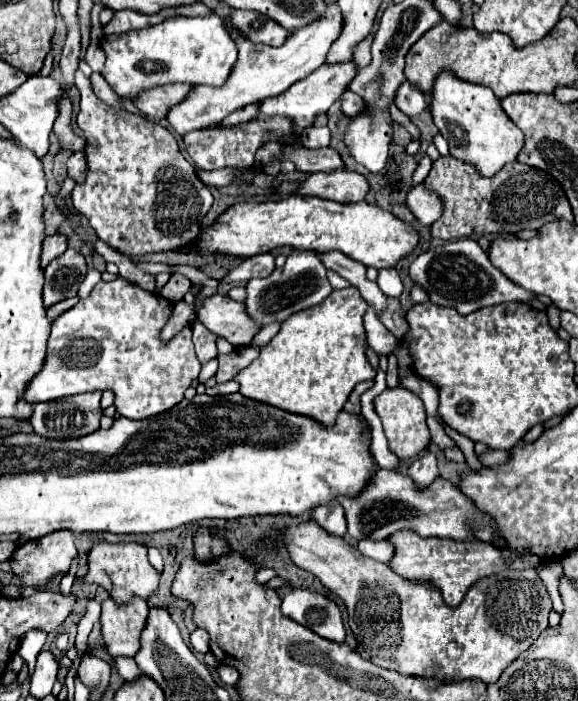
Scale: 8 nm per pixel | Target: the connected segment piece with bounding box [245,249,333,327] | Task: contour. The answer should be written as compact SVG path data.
M295 249L287 257L287 263L285 263L283 269L275 269L269 277L251 279L247 283L247 301L245 301L245 305L247 305L249 315L253 315L253 319L265 327L273 321L285 321L289 315L293 315L301 309L307 309L311 305L321 303L331 291L333 289L327 281L325 267L317 259L317 255L313 251L297 251Z

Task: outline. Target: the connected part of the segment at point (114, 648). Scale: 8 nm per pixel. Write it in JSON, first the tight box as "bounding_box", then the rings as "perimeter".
{"bounding_box":[101,599,147,657],"perimeter":[[[105,599],[101,607],[101,625],[109,655],[135,657],[141,647],[141,631],[147,625],[147,603],[143,599],[131,599],[127,605],[117,605],[113,599]]]}

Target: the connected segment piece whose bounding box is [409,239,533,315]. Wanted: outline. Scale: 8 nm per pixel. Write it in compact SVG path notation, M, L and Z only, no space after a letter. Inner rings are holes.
M473 239L447 241L435 249L421 253L411 263L409 273L411 273L411 279L429 293L435 305L453 307L461 315L469 315L481 307L499 305L505 301L531 301L533 299L533 293L505 279L501 271L495 271L495 267L489 263L487 253Z

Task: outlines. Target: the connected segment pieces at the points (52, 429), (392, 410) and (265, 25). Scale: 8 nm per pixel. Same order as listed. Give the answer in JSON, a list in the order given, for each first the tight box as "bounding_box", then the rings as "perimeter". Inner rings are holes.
[{"bounding_box":[31,393,101,439],"perimeter":[[[81,393],[35,405],[31,425],[47,439],[77,439],[99,429],[101,393]]]},{"bounding_box":[373,387,431,459],"perimeter":[[[401,387],[385,389],[379,397],[375,397],[373,407],[375,407],[375,413],[381,417],[381,423],[389,441],[389,449],[399,459],[413,459],[429,447],[431,435],[425,423],[425,407],[423,407],[423,401],[415,393]]]},{"bounding_box":[229,11,289,47],"perimeter":[[[233,11],[231,15],[237,15],[237,19],[229,21],[229,27],[237,29],[239,35],[243,35],[253,43],[279,47],[289,37],[289,31],[285,31],[279,23],[273,23],[273,19],[265,15],[251,11]]]}]

